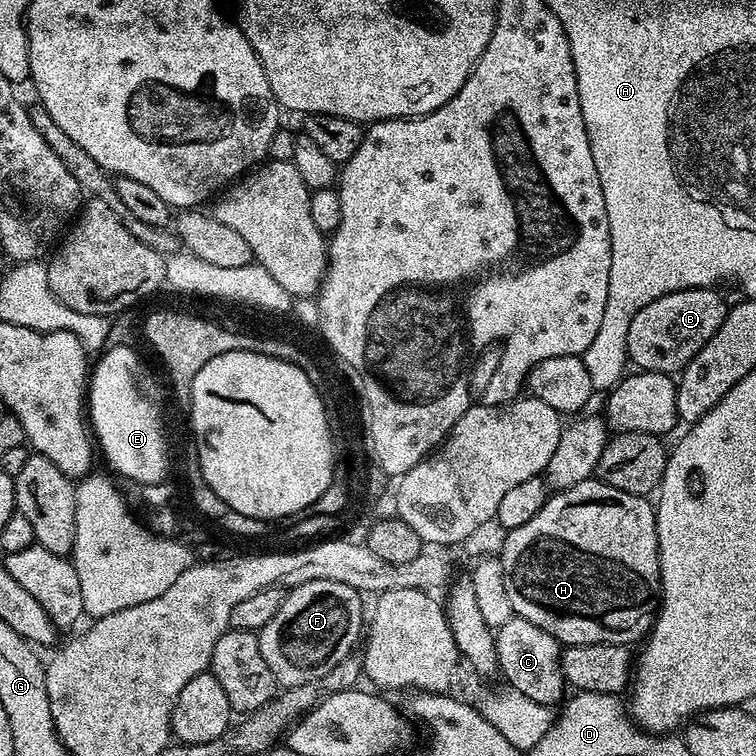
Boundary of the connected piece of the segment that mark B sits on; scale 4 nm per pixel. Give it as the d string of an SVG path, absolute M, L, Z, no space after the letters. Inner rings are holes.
M715 287L683 288L662 298L654 298L650 306L642 306L642 310L638 310L638 314L634 314L630 322L630 334L626 334L627 359L631 363L633 360L636 363L635 367L641 372L679 373L688 365L690 358L694 358L694 354L698 354L698 350L702 350L702 346L706 346L706 342L714 338L714 330L718 330L718 326L722 326L726 318L730 307L729 301L724 301L716 292L719 291Z

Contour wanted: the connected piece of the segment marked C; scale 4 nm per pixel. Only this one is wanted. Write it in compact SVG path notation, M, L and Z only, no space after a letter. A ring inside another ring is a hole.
M513 614L510 622L495 629L496 653L498 654L499 675L504 675L507 687L526 694L526 698L534 698L534 702L556 706L565 699L566 681L560 665L562 645L546 630L536 624L535 619L527 620Z

